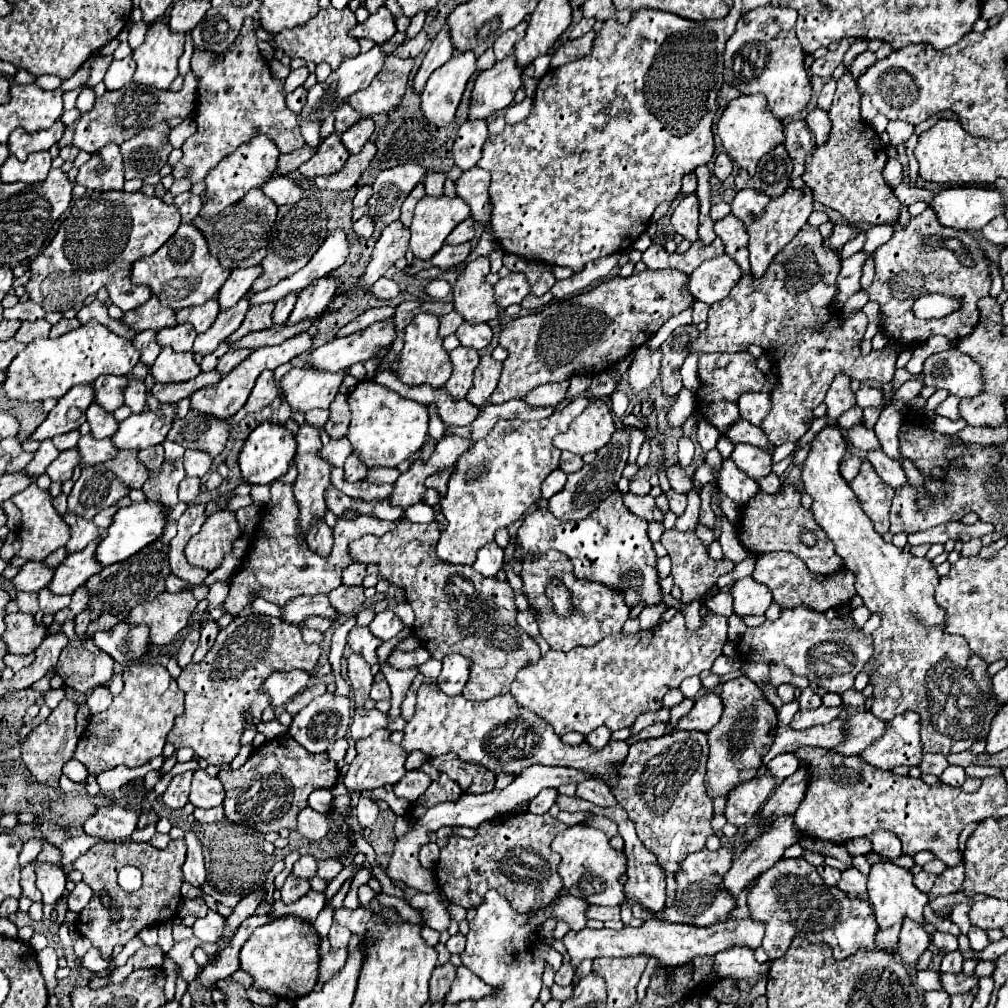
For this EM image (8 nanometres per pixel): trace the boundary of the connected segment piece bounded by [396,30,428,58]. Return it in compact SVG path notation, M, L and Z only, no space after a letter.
M422 30L412 40L404 40L404 44L398 46L396 54L402 56L402 58L416 58L422 52L422 48L424 48L426 42L428 42L428 38L426 38L426 32Z

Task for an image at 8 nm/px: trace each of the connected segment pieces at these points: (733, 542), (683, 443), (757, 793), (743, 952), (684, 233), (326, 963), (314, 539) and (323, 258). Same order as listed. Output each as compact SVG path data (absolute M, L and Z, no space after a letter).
M722 514L722 528L720 530L722 530L722 534L720 534L720 538L722 538L720 546L724 550L724 556L728 560L732 560L734 564L742 562L748 556L748 552L746 552L746 548L742 548L740 540L736 536L736 528L728 522L728 518L724 514Z
M682 436L678 440L678 450L680 450L680 466L688 466L692 462L692 458L694 458L694 444L692 444L692 440Z
M770 774L756 776L746 784L738 784L738 788L734 788L734 792L730 792L728 796L728 804L724 812L728 822L734 826L750 824L758 816L762 804L774 792L774 788L776 788L776 780Z
M728 948L726 952L718 952L718 956L714 956L716 964L714 964L714 972L720 978L756 978L766 974L766 964L758 964L754 958L754 950L750 948Z
M690 194L680 200L676 210L670 216L670 222L676 230L686 240L698 240L698 198L696 194Z
M340 948L336 952L328 952L322 956L322 968L320 968L320 982L326 982L334 972L338 972L338 968L346 962L348 958L348 948Z
M318 520L318 524L314 524L314 528L310 528L308 536L306 536L310 548L322 556L330 554L330 544L332 544L332 530L324 520Z
M342 228L330 230L326 242L322 244L322 248L312 256L312 260L298 270L294 276L280 280L276 286L262 290L258 294L250 296L250 304L262 304L262 302L278 302L280 298L284 298L288 292L300 292L304 290L308 284L312 284L314 280L326 276L328 272L340 268L346 258L348 258L348 234Z

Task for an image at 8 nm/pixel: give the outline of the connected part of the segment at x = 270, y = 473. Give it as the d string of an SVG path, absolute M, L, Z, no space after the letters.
M262 422L258 428L254 428L250 432L250 436L240 452L238 462L240 462L242 478L250 484L272 484L274 480L278 480L280 476L284 476L288 472L288 466L294 460L294 452L296 452L294 434L290 434L280 424Z

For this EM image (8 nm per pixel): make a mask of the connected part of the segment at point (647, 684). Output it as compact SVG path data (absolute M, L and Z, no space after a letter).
M678 612L670 622L660 622L654 628L638 630L636 634L618 632L618 636L606 636L594 646L576 646L570 652L546 652L538 662L526 664L516 680L512 682L510 694L516 702L538 716L554 728L558 736L566 732L590 734L598 726L606 726L612 732L632 726L634 720L644 712L656 712L662 706L662 698L670 688L678 688L680 682L688 676L698 676L704 670L710 670L714 660L722 654L726 642L728 618L708 612L698 630L688 630L684 626L684 614Z

